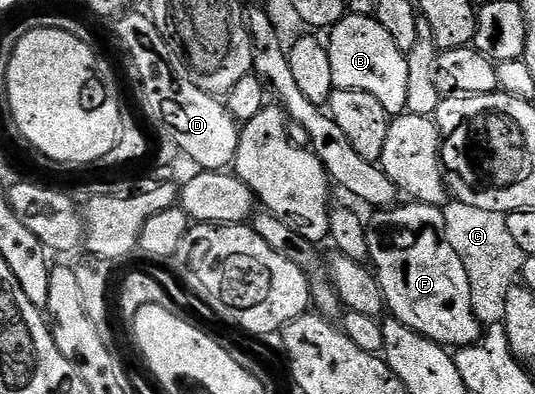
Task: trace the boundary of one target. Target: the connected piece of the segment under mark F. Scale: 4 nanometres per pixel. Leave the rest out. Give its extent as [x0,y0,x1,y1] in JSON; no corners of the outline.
[365,200,483,348]

